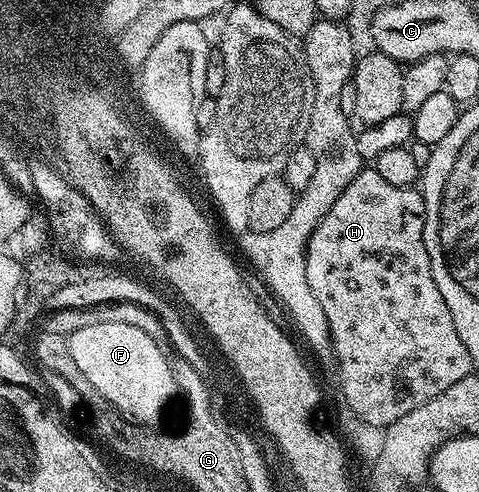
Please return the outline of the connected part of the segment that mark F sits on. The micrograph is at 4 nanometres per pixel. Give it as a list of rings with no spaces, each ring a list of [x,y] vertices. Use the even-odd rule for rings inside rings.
[[[103,318],[96,325],[82,326],[68,335],[70,358],[78,370],[90,378],[90,386],[97,397],[109,400],[111,407],[121,416],[139,425],[155,425],[156,419],[178,396],[169,357],[164,356],[154,338],[145,331],[125,323],[111,323]]]

